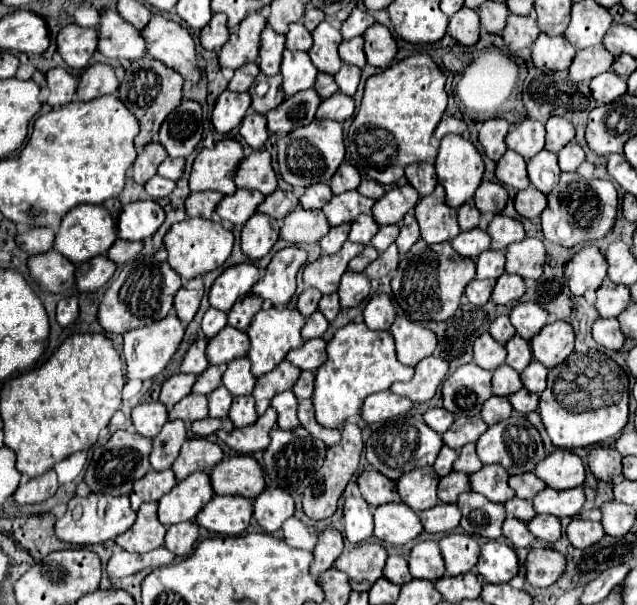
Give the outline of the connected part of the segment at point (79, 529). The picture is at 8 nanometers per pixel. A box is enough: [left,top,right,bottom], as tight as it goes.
[56,493,136,545]

